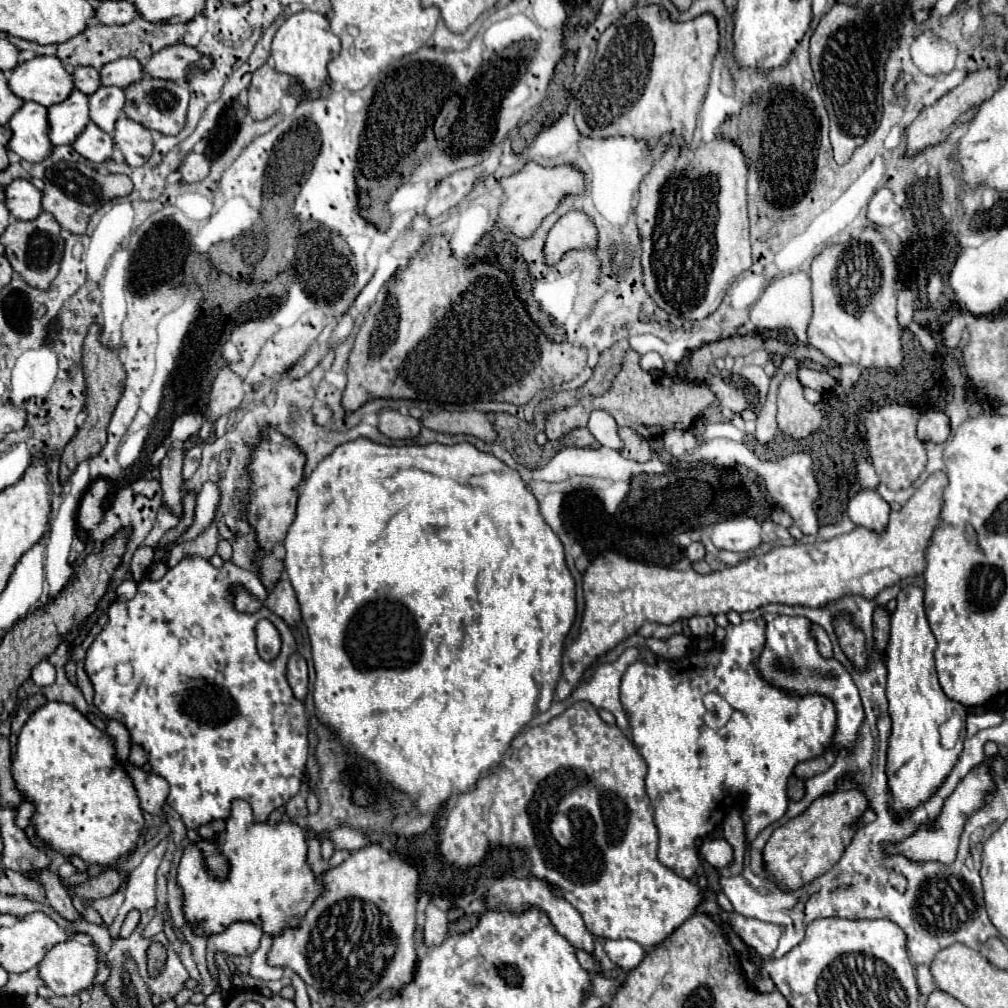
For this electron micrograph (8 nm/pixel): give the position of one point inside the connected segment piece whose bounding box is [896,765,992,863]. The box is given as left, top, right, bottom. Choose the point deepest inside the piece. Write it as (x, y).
(939, 843)

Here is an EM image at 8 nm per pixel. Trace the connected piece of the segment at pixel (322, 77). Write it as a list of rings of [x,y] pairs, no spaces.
[[[302,11],[288,17],[272,41],[272,59],[276,63],[276,71],[286,73],[288,77],[302,83],[306,91],[316,91],[326,83],[328,79],[326,65],[338,53],[340,53],[340,39],[330,31],[328,17],[314,11]]]

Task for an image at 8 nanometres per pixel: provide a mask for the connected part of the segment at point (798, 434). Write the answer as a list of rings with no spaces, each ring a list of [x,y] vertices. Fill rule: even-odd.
[[[788,375],[778,391],[778,431],[792,439],[804,439],[816,431],[825,416],[825,403],[808,403],[796,375]]]

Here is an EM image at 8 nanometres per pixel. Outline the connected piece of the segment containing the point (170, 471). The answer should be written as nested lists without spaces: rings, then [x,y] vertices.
[[[172,447],[160,463],[162,505],[176,517],[182,517],[182,461],[184,451],[180,447]]]

